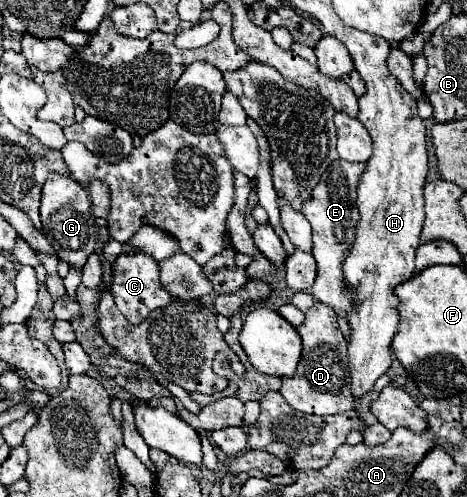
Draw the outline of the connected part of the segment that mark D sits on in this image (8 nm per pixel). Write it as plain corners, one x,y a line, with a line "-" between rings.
314,303
306,311
306,319
296,327
302,337
302,359
298,363
294,377
282,377
282,397
290,407
302,413
312,415
334,415
354,409
354,399
350,393
350,371
348,371
348,355
346,355
346,339
338,327
336,313
322,305

